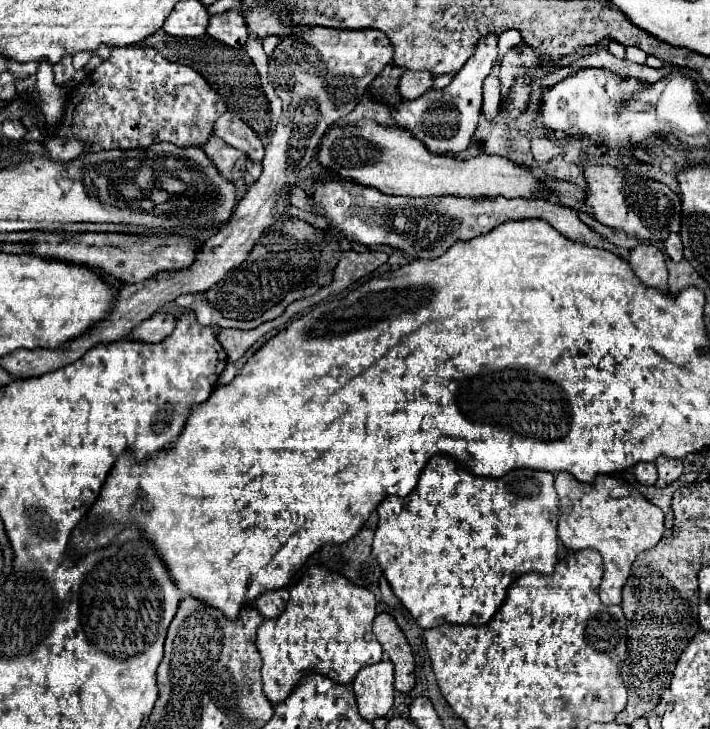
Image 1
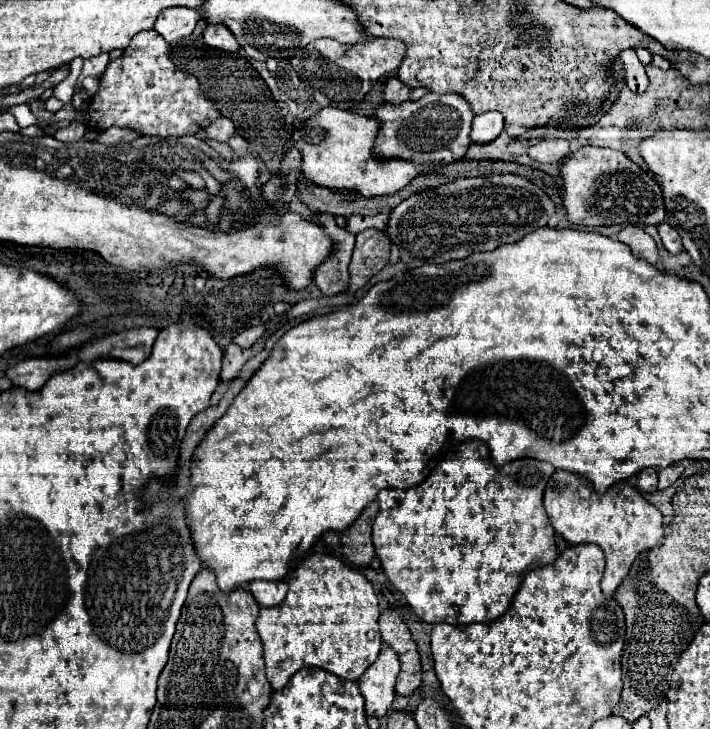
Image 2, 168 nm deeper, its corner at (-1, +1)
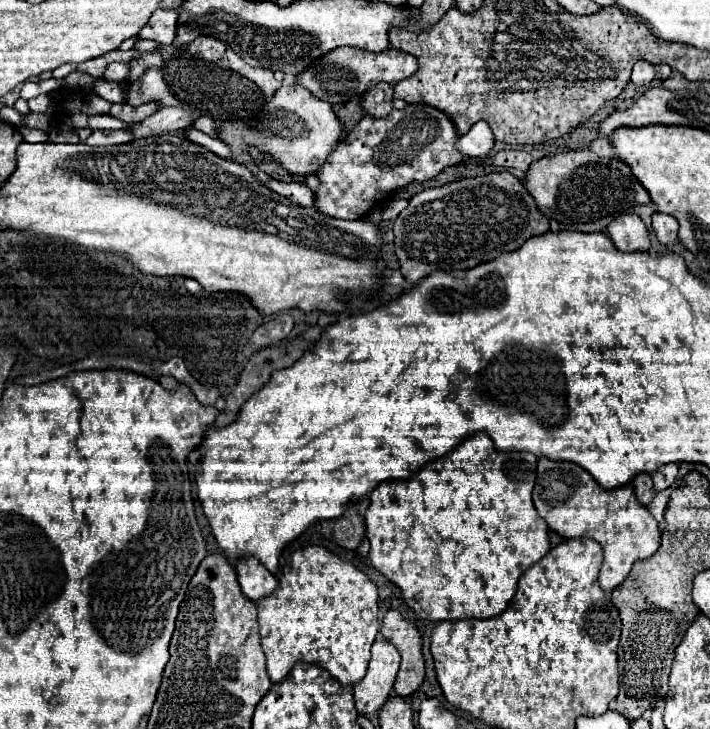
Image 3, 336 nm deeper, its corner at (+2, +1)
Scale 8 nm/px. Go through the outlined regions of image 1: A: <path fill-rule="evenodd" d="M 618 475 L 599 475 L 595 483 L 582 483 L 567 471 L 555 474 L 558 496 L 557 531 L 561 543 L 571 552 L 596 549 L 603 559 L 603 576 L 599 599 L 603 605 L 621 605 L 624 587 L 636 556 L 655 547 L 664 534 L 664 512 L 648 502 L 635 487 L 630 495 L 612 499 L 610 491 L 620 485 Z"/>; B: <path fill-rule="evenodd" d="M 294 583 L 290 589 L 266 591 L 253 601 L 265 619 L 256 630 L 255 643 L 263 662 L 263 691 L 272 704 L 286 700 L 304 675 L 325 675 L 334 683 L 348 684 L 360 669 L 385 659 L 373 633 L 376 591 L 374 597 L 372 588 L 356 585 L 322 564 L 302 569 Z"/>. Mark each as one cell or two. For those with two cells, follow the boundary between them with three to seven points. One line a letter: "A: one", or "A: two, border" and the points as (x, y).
A: one
B: two, border (288, 589), (288, 600), (285, 606), (273, 618), (265, 620)

